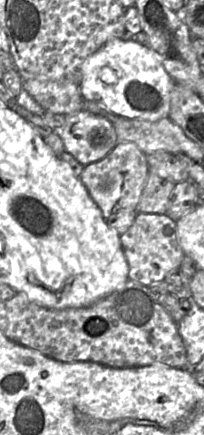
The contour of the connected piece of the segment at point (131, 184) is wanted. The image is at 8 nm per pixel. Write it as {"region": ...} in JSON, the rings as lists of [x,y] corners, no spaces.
{"region":[[[118,142],[103,159],[84,166],[80,181],[106,220],[122,208],[136,209],[147,176],[146,154],[133,142]]]}

